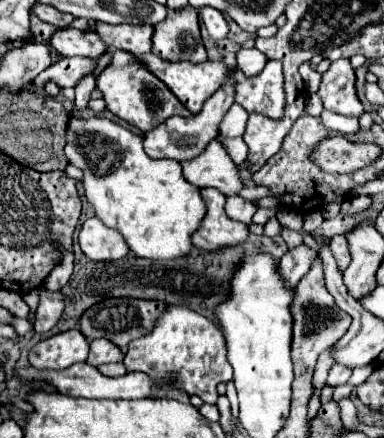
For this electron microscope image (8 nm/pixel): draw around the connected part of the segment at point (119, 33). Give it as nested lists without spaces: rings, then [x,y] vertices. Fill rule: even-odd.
[[[98,22],[98,36],[112,46],[112,50],[124,50],[130,54],[144,54],[152,48],[152,26],[132,26],[132,24],[106,24]]]

